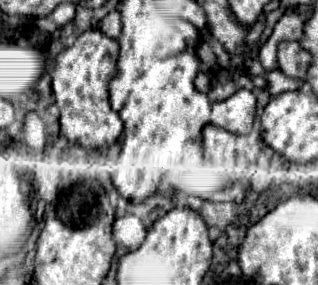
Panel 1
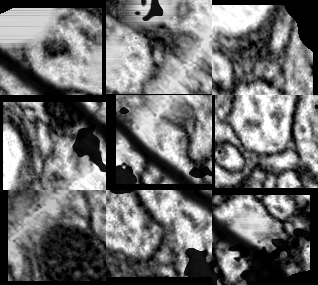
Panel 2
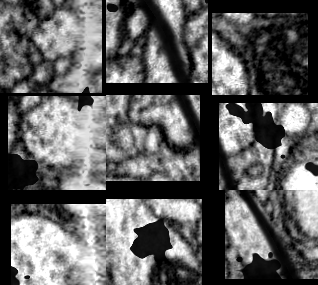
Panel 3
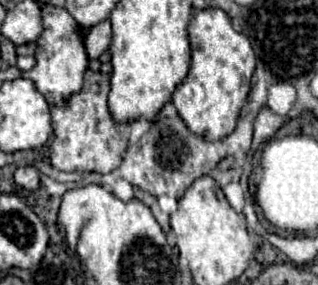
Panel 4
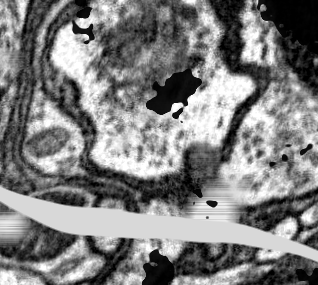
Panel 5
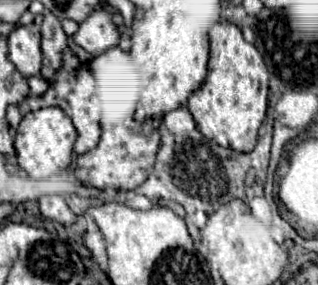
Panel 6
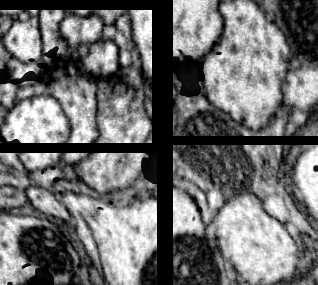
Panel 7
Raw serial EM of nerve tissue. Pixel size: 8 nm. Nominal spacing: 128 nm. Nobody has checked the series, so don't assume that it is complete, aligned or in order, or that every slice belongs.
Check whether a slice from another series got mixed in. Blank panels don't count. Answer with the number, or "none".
5

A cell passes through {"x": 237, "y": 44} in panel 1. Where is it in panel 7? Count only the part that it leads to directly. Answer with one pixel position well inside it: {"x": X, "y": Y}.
{"x": 77, "y": 95}

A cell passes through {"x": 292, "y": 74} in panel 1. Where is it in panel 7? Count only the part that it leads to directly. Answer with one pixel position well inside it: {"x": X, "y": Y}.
{"x": 23, "y": 40}

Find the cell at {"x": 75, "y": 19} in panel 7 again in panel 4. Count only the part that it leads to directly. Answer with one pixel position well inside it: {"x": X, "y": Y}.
{"x": 105, "y": 0}

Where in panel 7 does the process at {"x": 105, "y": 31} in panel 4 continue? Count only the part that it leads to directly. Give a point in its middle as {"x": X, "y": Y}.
{"x": 103, "y": 61}

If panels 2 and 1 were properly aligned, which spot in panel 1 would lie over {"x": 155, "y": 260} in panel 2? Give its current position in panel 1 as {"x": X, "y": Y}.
{"x": 100, "y": 21}

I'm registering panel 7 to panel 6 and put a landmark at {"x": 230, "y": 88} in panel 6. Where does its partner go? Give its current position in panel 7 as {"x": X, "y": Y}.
{"x": 247, "y": 67}

